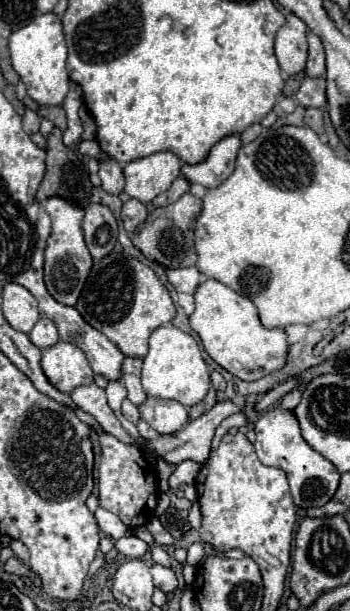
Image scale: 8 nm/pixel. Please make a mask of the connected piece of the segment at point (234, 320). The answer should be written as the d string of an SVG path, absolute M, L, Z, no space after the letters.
M209 278L195 290L195 312L189 316L191 328L199 334L205 352L233 376L253 382L287 364L289 342L283 328L267 330L257 318L255 304L229 286Z

